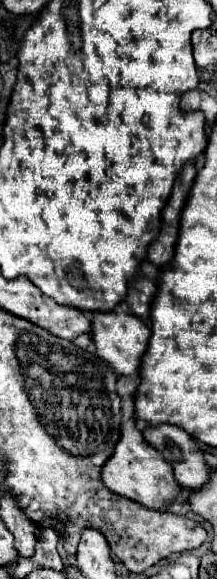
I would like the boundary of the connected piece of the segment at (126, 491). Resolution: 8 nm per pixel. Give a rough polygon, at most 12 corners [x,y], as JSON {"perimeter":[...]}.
{"perimeter":[[122,424],[102,468],[114,494],[166,510],[180,492],[172,466]]}

